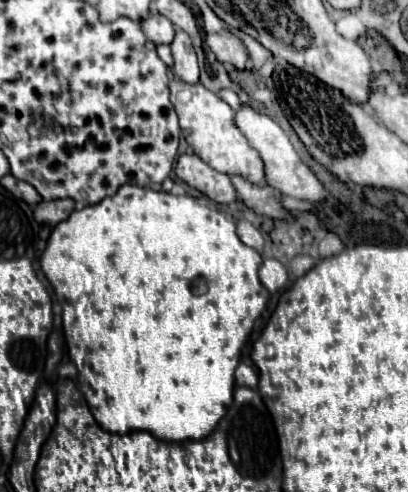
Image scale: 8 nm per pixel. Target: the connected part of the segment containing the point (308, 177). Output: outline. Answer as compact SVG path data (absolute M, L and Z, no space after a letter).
M244 106L240 110L236 110L236 124L242 130L242 134L248 138L248 142L260 152L264 166L266 166L266 182L280 190L284 196L290 198L298 198L298 200L306 200L306 202L320 202L326 198L326 188L324 184L316 178L316 174L300 160L298 152L294 150L292 142L288 140L288 136L284 134L284 130L266 114L258 114L256 110L252 110L250 106Z

